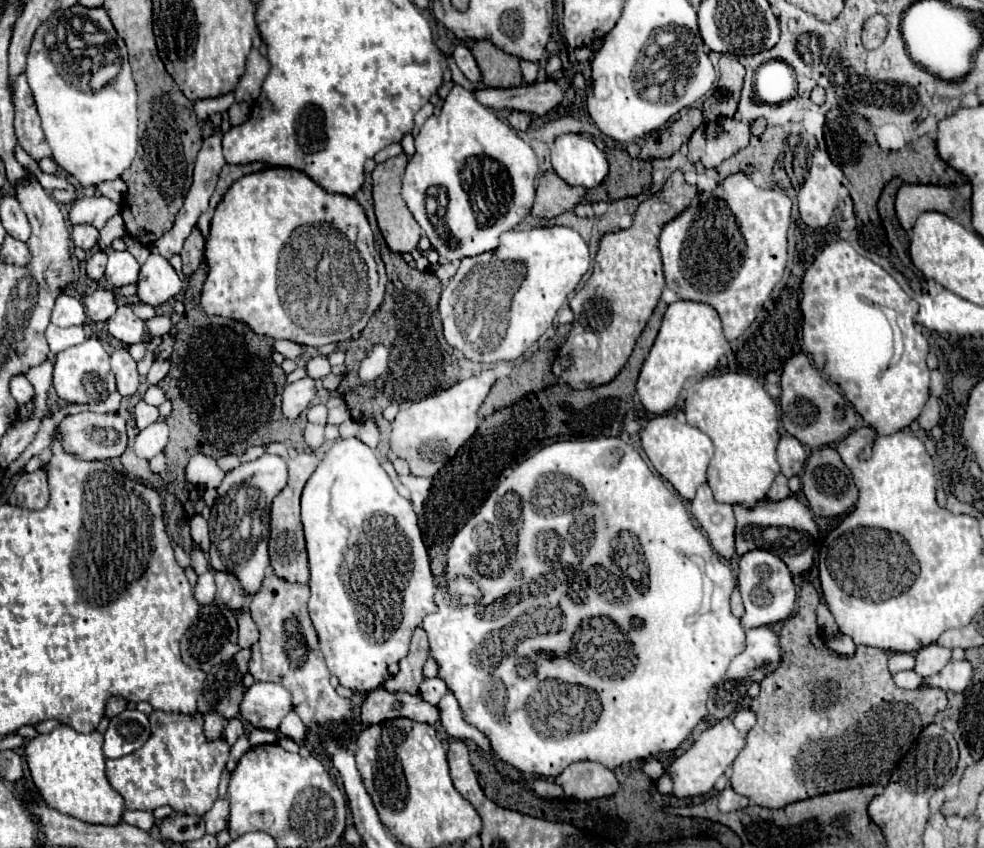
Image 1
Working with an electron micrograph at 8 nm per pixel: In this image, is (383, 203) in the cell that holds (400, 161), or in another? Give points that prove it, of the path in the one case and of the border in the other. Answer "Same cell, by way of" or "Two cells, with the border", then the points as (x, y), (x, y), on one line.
Same cell, by way of (392, 183)

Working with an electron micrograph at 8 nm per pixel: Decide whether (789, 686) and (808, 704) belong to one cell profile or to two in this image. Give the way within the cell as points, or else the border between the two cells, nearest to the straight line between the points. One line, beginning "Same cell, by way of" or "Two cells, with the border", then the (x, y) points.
Same cell, by way of (799, 695)

